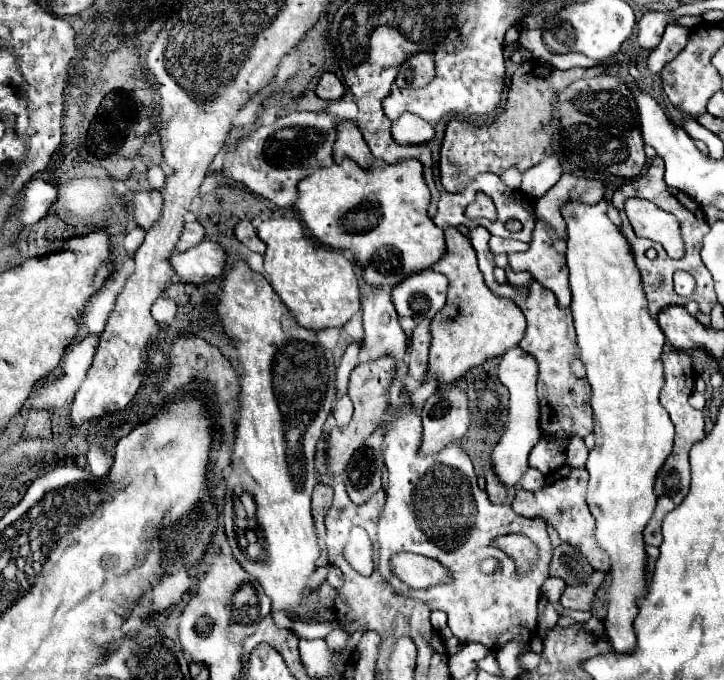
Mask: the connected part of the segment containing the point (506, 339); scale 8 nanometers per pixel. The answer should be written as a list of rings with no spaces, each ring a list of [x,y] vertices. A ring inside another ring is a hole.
[[[446,228],[444,236],[446,256],[436,262],[432,270],[444,274],[450,280],[450,286],[444,310],[432,320],[428,374],[434,374],[442,384],[448,384],[458,380],[470,368],[480,366],[484,360],[502,356],[508,348],[518,346],[526,334],[526,318],[510,298],[502,298],[486,286],[470,240],[454,228]]]

